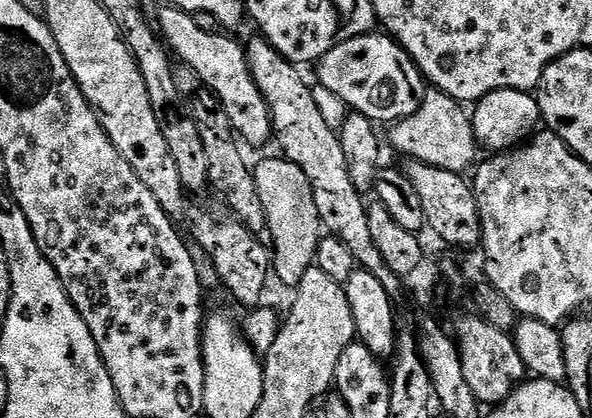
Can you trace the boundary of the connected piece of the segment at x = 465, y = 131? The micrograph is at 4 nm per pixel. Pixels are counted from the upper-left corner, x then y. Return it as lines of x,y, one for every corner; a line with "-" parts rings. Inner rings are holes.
427,91
424,95
418,111
409,115
407,118
394,123
391,133
391,145
399,153
404,153
404,158
413,161
422,161
434,168
441,168
445,171
462,174
465,169
472,168
471,163
475,159
475,149
477,142
475,140
475,131
471,127
471,117
463,114
464,106
460,102
454,101
447,93
438,91

